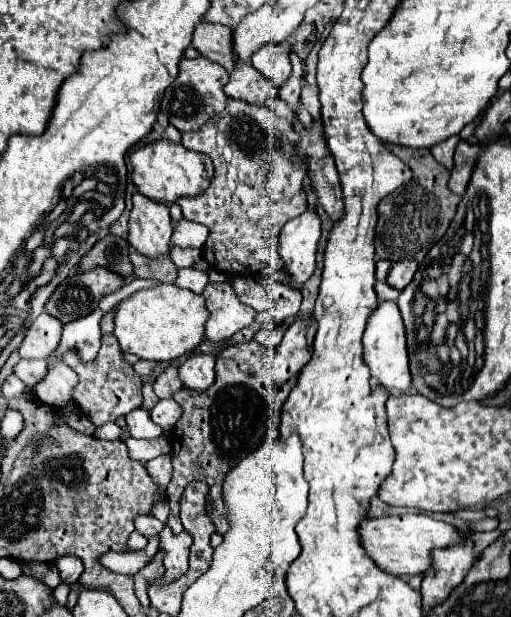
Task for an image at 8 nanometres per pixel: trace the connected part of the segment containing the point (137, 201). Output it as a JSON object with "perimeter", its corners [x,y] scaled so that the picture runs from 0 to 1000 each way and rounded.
{"perimeter":[[[278,313],[258,316],[258,342],[250,358],[250,394],[278,407],[286,417],[309,417],[325,410],[337,381],[337,355],[321,329],[297,326]]]}

